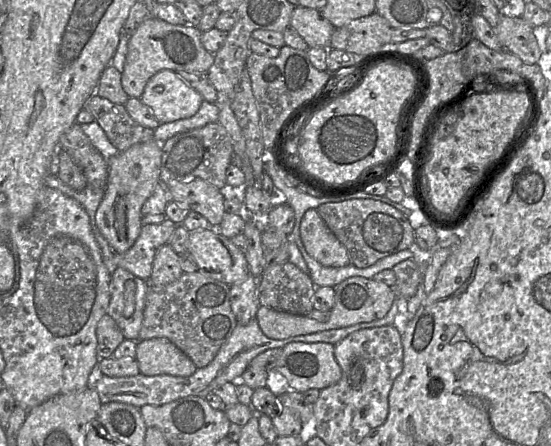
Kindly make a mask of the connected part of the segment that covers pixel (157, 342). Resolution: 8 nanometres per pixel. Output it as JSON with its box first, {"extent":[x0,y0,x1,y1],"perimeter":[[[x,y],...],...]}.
{"extent":[135,338,197,377],"perimeter":[[[167,338],[137,341],[135,360],[145,376],[189,377],[197,370],[193,361]]]}

